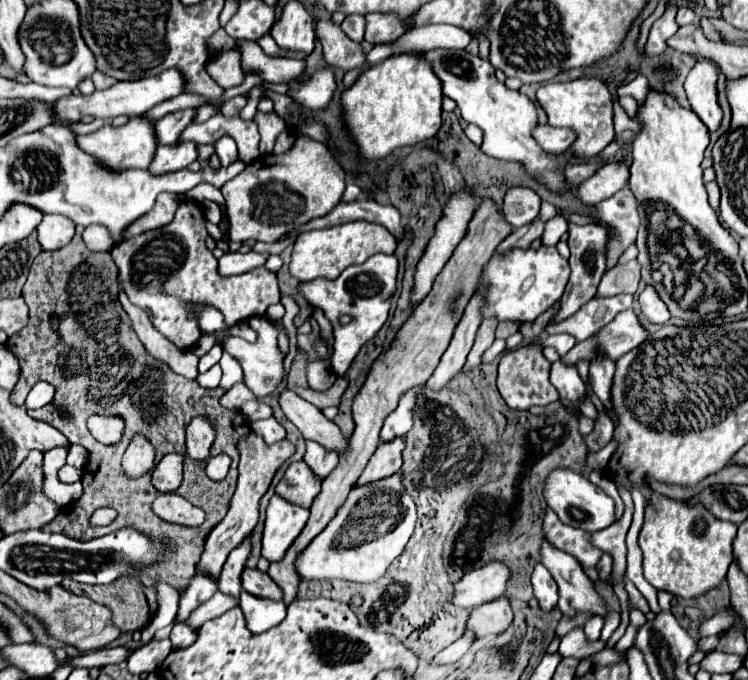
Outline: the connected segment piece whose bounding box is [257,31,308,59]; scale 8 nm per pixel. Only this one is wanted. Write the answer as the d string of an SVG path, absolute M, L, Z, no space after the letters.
M270 31L262 36L257 43L260 45L262 50L271 57L305 59L308 56L304 52L286 52L284 49L280 49L272 39Z

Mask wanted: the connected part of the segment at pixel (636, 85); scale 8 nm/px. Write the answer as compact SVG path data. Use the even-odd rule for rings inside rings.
M638 75L634 81L630 81L628 85L620 87L620 89L618 89L618 93L632 95L638 103L642 103L642 101L644 101L644 97L646 97L646 93L648 93L648 79L646 79L646 75Z

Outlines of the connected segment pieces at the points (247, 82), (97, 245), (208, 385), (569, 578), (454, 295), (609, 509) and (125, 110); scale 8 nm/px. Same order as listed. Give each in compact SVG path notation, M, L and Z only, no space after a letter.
M254 72L246 73L244 83L242 83L242 85L234 87L234 89L226 89L226 97L224 97L224 101L226 101L226 99L230 99L230 97L234 97L234 95L241 95L249 92L249 90L257 84L262 85L263 80Z
M90 225L84 229L82 239L90 251L108 251L110 235L102 225Z
M214 365L210 371L198 375L196 381L198 381L198 385L204 387L204 389L214 389L214 387L218 387L218 383L220 383L220 375L222 375L220 365Z
M548 539L542 541L538 553L540 563L552 573L558 583L558 607L562 613L574 615L578 611L590 611L596 615L604 615L608 611L574 555L568 555L566 551L554 547Z
M490 201L482 203L474 211L474 215L468 223L466 237L454 249L452 257L448 259L448 263L442 269L442 275L436 277L436 281L432 285L432 291L418 303L412 317L398 331L392 347L384 355L380 355L376 359L376 363L372 365L372 369L366 377L366 383L362 385L362 389L354 397L354 423L356 423L356 429L354 429L354 435L348 443L348 449L342 451L342 457L340 457L336 469L324 479L322 491L316 495L316 499L310 507L310 519L308 519L306 527L302 529L298 539L290 545L284 559L272 563L270 569L268 569L270 577L284 589L286 605L290 601L294 601L296 591L298 591L298 583L300 583L298 573L294 569L294 559L296 559L298 551L302 551L334 519L336 511L340 509L340 505L348 497L350 489L354 487L354 483L362 475L368 459L374 455L374 451L378 447L378 441L380 441L378 435L380 435L380 429L382 429L382 423L384 423L386 415L390 415L398 407L400 397L408 389L418 387L418 385L422 385L430 379L430 375L434 373L434 369L440 363L442 353L446 351L446 347L452 339L454 327L460 321L458 317L464 313L464 307L470 301L470 297L472 297L472 293L478 285L478 279L482 275L482 269L484 269L486 261L492 257L498 243L502 239L506 239L510 233L512 233L512 227L502 219L496 205L490 203Z
M560 467L554 469L544 485L544 499L548 503L548 507L562 519L562 523L568 523L572 527L580 527L584 531L600 531L608 525L614 523L614 501L594 483L588 481L588 477Z
M176 69L164 71L162 75L156 77L148 77L148 79L140 79L140 81L118 81L114 87L108 87L104 91L94 91L92 95L84 97L84 95L68 95L68 97L60 97L58 101L52 103L52 115L62 121L80 121L84 115L92 115L92 117L100 117L100 119L114 119L118 115L126 115L126 117L138 117L142 113L146 113L148 109L152 109L156 103L172 99L176 95L182 93L182 75Z

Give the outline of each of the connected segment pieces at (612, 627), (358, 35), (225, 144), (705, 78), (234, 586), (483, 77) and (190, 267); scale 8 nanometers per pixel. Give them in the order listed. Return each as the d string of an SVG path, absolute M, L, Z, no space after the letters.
M610 611L610 613L606 613L606 625L604 625L604 629L602 629L602 641L608 641L610 639L610 635L620 627L620 613L616 613L616 611Z
M348 15L340 27L350 39L354 39L358 43L364 41L364 17L362 15Z
M223 136L215 143L215 153L221 166L227 167L237 160L238 150L235 141L229 136Z
M700 61L688 73L684 83L692 111L702 119L702 123L708 127L710 133L714 133L720 127L722 119L722 109L716 97L716 79L718 77L714 63Z
M246 539L242 545L238 545L228 555L228 559L222 567L222 583L220 583L220 591L224 595L232 595L234 599L240 599L240 591L242 591L240 575L242 575L242 569L244 569L248 555L250 555L250 539Z
M432 49L426 53L408 51L408 55L420 55L442 81L444 95L456 101L462 119L484 131L484 143L480 149L486 155L506 161L522 161L526 169L552 191L564 191L564 185L570 187L564 175L558 173L558 155L546 155L532 139L532 129L538 125L534 103L520 91L506 89L506 85L494 77L494 69L486 59L472 57L464 49Z
M186 201L186 203L180 203L172 223L168 223L164 227L158 227L158 229L152 229L152 231L146 231L142 235L136 235L134 239L128 239L126 243L122 243L122 247L116 247L112 251L112 259L114 259L114 263L120 271L122 291L126 293L126 297L134 305L144 309L150 315L152 325L168 341L172 341L178 349L190 349L200 339L198 325L194 321L186 319L186 303L182 303L182 299L198 301L198 303L214 303L214 307L218 307L224 313L228 325L236 325L238 321L242 321L246 317L252 317L252 315L262 317L272 303L280 303L280 289L278 289L276 273L268 271L266 267L258 267L258 269L252 269L248 273L234 275L230 279L222 279L218 275L218 261L204 243L206 235L208 235L208 231L204 227L202 207L198 203Z

